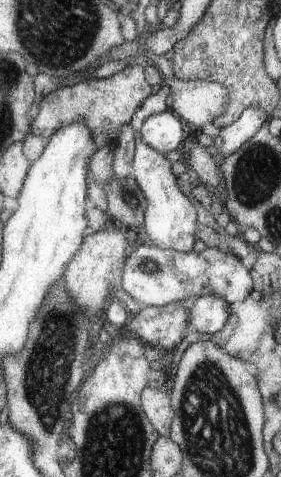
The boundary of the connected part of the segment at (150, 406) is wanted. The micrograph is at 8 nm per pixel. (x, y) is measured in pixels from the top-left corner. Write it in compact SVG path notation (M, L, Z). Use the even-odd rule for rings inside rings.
M147 387L141 394L142 410L161 437L169 436L170 422L174 413L168 393L168 390Z

